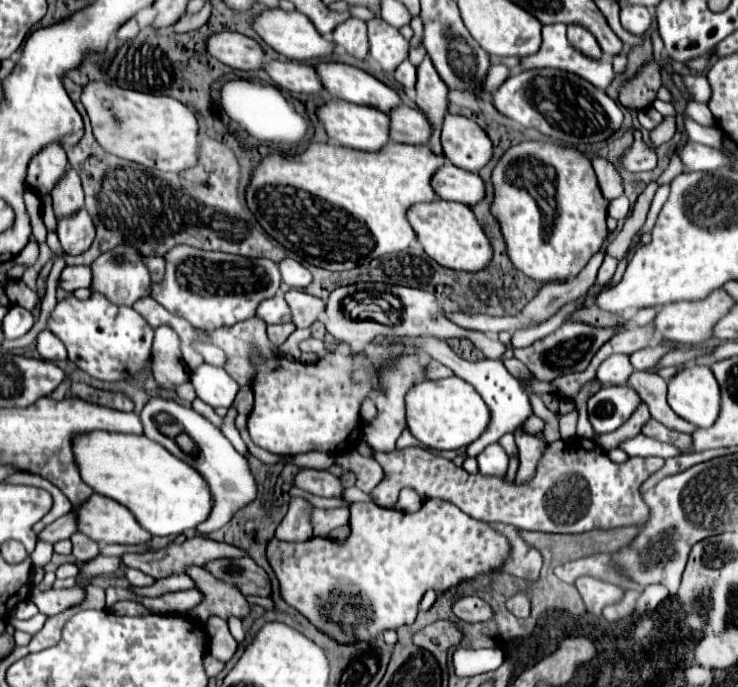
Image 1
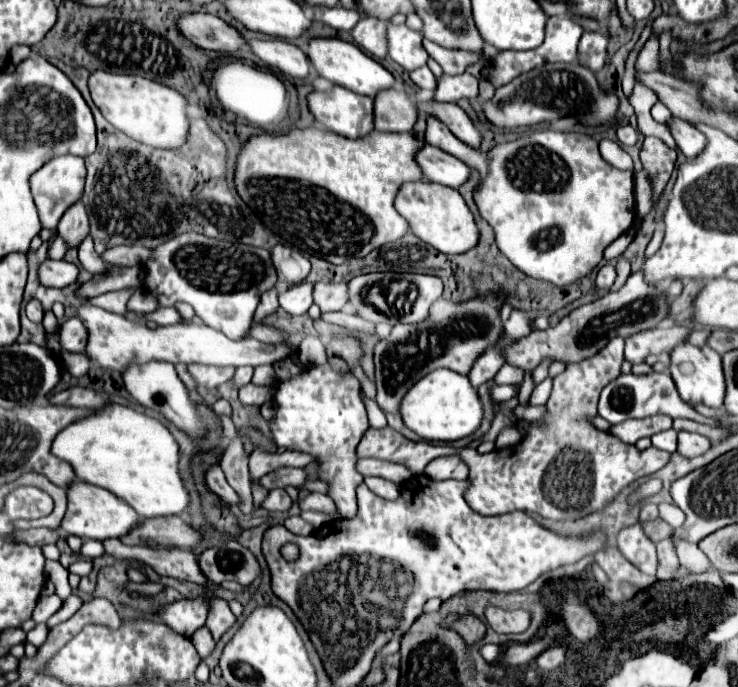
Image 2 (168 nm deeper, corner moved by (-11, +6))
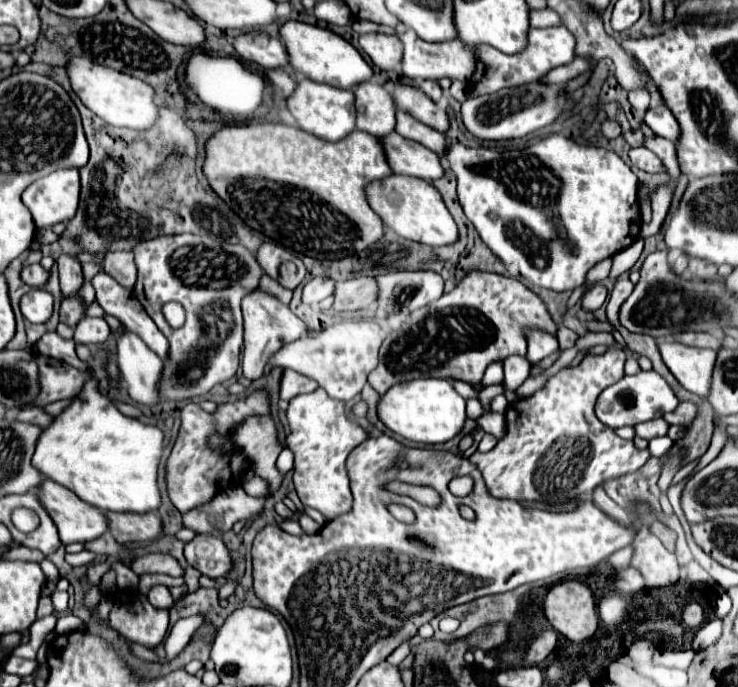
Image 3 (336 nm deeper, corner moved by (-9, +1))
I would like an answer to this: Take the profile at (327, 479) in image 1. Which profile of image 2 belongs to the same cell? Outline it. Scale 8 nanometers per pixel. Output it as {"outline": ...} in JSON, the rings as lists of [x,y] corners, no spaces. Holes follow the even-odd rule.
{"outline":[[[280,468],[280,470],[270,472],[264,478],[260,478],[260,482],[268,490],[284,488],[284,486],[304,486],[306,484],[306,470],[302,470],[302,468]]]}

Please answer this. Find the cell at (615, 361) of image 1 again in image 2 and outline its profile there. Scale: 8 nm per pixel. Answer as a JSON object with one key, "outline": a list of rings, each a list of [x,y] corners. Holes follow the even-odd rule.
{"outline":[[[672,326],[672,328],[652,328],[628,336],[624,348],[624,360],[630,364],[642,364],[648,354],[662,354],[682,344],[688,334],[690,334],[688,328]]]}

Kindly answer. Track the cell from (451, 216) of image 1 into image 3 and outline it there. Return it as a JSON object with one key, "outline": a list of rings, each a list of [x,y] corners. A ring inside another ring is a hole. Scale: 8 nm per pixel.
{"outline":[[[388,175],[384,179],[368,183],[364,187],[364,193],[374,213],[380,215],[380,219],[404,239],[418,241],[432,247],[450,245],[458,239],[458,227],[454,219],[450,217],[440,193],[428,181],[406,177],[406,175]]]}

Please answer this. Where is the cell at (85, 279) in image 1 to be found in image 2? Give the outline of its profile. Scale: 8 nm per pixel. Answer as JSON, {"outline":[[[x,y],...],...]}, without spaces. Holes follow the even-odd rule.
{"outline":[[[46,260],[40,266],[40,282],[52,288],[66,288],[78,280],[80,268],[66,260]]]}

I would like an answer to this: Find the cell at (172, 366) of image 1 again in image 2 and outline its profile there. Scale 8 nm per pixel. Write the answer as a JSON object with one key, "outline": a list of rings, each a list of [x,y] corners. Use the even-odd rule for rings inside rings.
{"outline":[[[158,308],[156,312],[146,314],[144,320],[154,320],[160,326],[170,326],[170,324],[180,324],[182,316],[180,316],[180,312],[176,308]]]}

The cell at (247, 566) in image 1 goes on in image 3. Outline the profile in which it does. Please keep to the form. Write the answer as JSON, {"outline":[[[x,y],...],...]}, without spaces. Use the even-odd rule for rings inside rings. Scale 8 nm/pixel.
{"outline":[[[196,535],[184,545],[186,561],[206,577],[226,577],[232,571],[232,559],[218,535]]]}

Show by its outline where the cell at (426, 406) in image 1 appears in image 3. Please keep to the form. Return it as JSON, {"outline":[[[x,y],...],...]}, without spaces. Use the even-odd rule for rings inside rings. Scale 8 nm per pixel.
{"outline":[[[410,379],[392,385],[376,403],[378,419],[396,435],[426,445],[450,441],[466,421],[466,399],[462,399],[448,379]]]}

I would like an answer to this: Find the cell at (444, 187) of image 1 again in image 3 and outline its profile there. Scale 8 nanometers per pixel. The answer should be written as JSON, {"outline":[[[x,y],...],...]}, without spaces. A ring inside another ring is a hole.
{"outline":[[[398,133],[384,135],[380,143],[384,149],[384,157],[388,161],[388,167],[394,173],[418,177],[424,181],[434,181],[444,175],[444,167],[440,165],[438,155],[426,149],[424,145],[404,139]]]}

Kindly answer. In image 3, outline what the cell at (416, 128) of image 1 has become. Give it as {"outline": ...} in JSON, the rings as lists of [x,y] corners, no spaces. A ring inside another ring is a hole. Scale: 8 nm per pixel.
{"outline":[[[364,81],[354,87],[356,105],[356,129],[384,137],[394,131],[396,105],[392,95],[374,81]]]}

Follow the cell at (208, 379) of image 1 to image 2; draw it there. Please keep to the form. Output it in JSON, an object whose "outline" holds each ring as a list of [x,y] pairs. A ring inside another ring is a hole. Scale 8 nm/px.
{"outline":[[[242,366],[242,368],[236,368],[234,376],[232,376],[232,382],[234,382],[234,388],[242,388],[246,384],[250,384],[252,380],[252,368],[250,366]]]}

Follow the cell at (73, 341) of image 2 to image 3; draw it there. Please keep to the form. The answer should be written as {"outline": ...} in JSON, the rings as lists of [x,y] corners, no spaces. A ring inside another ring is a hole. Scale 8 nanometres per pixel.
{"outline":[[[84,317],[74,329],[74,341],[86,343],[90,347],[106,341],[108,337],[110,337],[110,327],[104,317]]]}

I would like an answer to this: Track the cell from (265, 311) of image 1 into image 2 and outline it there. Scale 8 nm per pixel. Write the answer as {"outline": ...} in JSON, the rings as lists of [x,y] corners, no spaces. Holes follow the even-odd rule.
{"outline":[[[300,282],[300,284],[288,286],[284,292],[280,292],[278,300],[280,300],[280,306],[288,314],[292,314],[292,316],[306,314],[308,308],[312,306],[312,284]]]}

